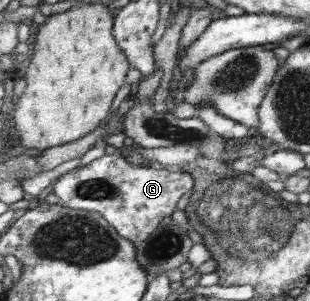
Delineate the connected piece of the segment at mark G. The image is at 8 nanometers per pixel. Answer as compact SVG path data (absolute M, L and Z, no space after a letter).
M109 150L104 156L60 176L51 191L62 206L98 212L120 236L138 243L150 237L165 216L176 209L180 197L194 185L195 178L188 172L132 165L124 155Z

